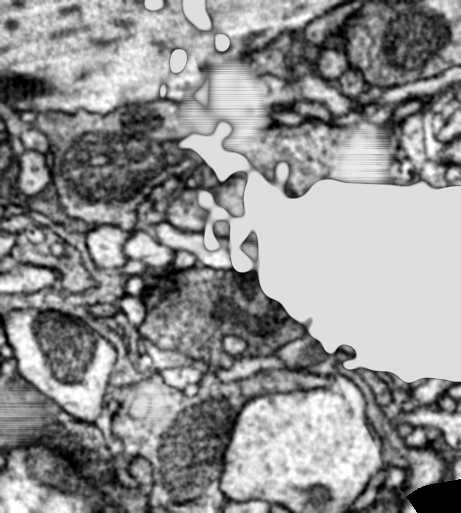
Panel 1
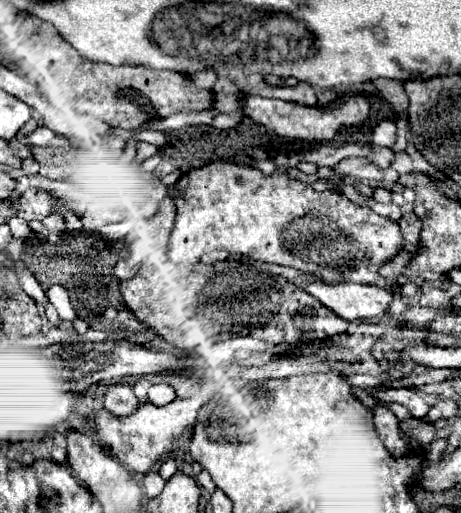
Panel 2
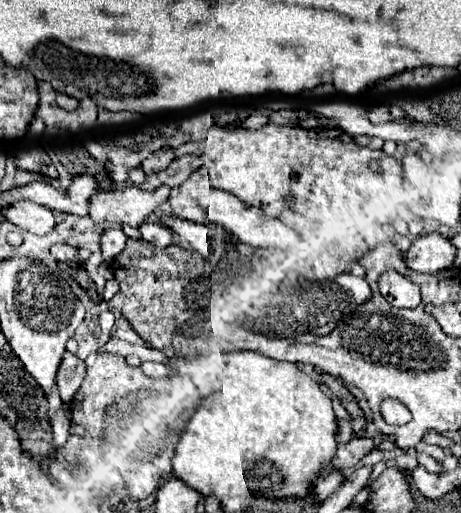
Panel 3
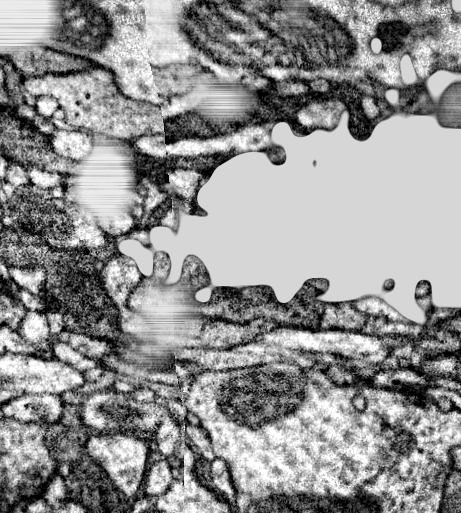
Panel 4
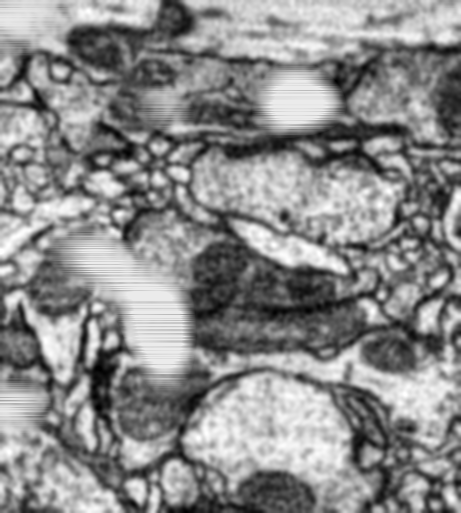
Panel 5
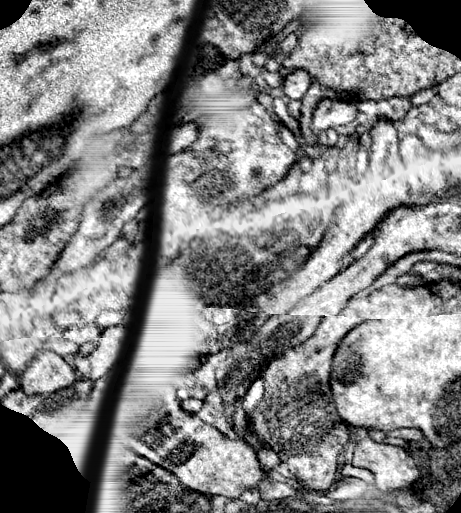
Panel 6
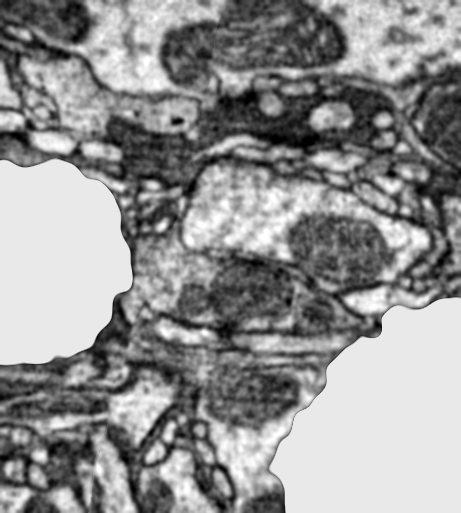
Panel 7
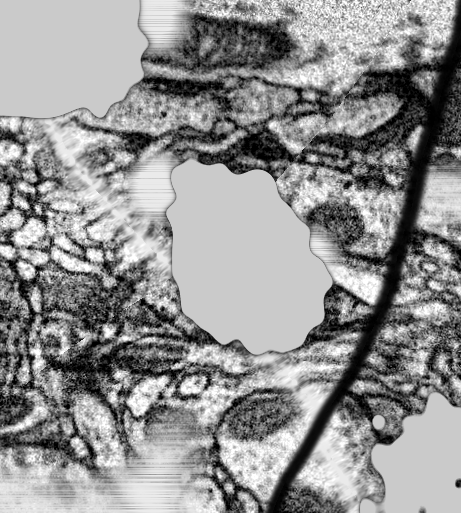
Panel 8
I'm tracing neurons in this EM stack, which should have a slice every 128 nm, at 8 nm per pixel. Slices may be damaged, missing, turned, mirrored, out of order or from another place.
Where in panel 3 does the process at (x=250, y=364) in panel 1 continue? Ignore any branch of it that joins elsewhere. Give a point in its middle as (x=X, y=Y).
(x=153, y=369)

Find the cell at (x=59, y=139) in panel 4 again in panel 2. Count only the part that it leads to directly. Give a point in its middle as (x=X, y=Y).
(x=41, y=136)

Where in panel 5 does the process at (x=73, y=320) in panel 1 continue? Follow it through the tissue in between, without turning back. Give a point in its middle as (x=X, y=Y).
(x=55, y=293)

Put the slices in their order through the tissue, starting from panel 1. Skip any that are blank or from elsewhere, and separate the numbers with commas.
1, 3, 5, 6, 8, 2, 7, 4

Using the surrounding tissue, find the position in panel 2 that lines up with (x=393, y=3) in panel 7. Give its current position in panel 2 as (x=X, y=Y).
(x=383, y=11)

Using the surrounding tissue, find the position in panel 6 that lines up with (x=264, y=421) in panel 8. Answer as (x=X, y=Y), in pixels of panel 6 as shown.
(x=359, y=360)

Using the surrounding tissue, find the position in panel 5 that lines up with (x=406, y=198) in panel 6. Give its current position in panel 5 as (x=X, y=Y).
(x=413, y=348)

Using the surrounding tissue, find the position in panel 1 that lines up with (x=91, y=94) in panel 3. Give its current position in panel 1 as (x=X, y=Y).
(x=49, y=104)

